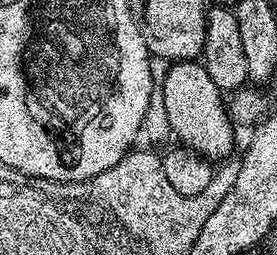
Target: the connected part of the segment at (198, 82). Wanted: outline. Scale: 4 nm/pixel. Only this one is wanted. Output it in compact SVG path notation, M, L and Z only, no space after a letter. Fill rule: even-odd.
M199 60L178 61L167 66L164 86L159 86L158 97L164 100L164 117L177 137L200 157L207 157L213 163L231 158L232 144L236 141L237 130L228 115L225 94L216 86L214 79ZM233 129L233 130L232 130Z

